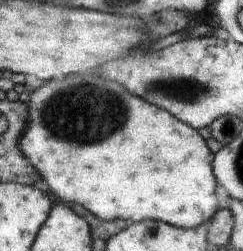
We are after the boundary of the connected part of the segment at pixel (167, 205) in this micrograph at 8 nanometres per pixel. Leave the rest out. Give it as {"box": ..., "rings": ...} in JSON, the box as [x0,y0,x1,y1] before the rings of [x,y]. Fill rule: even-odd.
{"box":[17,73,219,230],"rings":[[[81,73],[64,79],[55,78],[37,83],[30,95],[27,103],[30,117],[17,141],[18,147],[36,166],[40,177],[48,184],[50,194],[56,195],[66,205],[81,205],[104,221],[126,220],[131,223],[150,219],[188,230],[210,221],[219,204],[212,165],[214,154],[206,140],[197,130],[172,117],[165,109],[128,95],[115,80],[110,83],[110,79],[102,77]]]}

